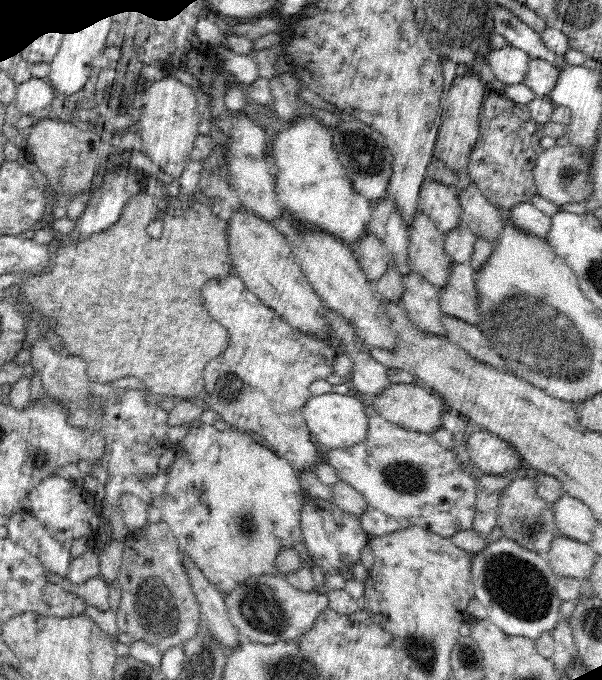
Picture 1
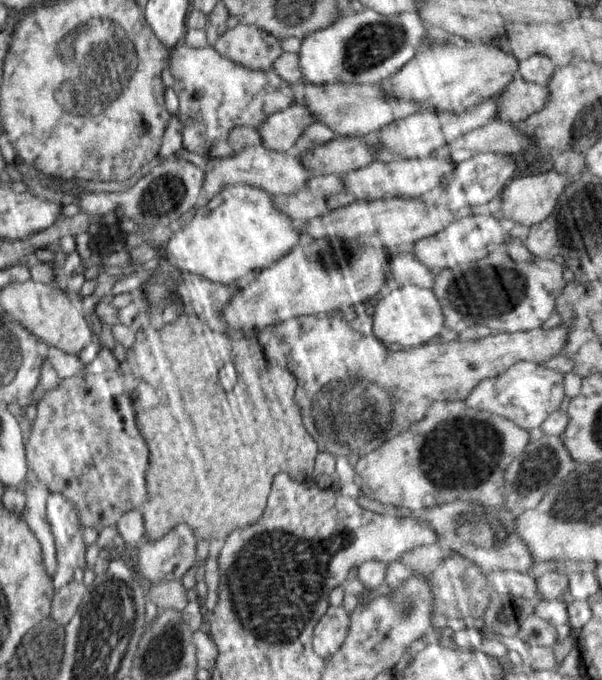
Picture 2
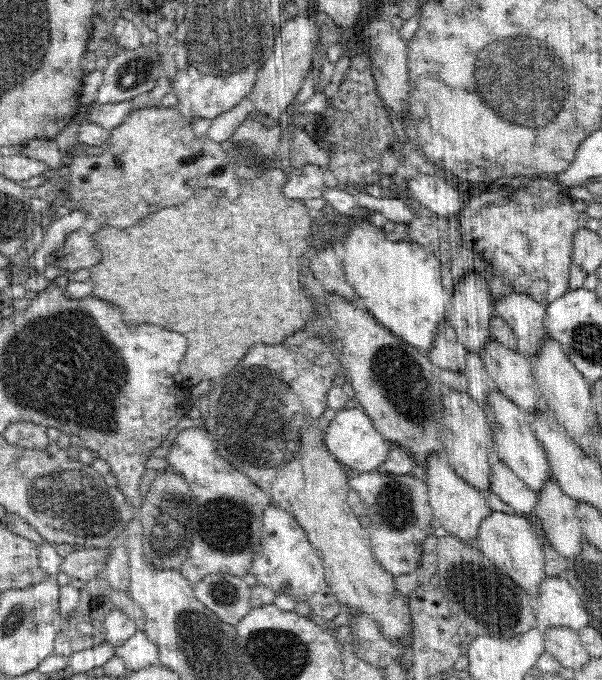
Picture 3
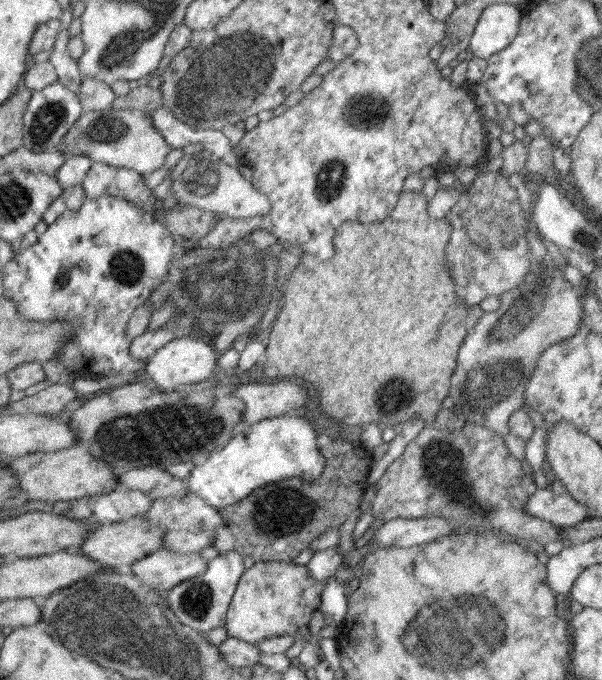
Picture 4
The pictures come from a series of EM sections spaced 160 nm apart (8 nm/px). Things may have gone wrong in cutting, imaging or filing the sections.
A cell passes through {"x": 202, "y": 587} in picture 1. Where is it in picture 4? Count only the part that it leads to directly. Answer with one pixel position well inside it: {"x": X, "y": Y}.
{"x": 343, "y": 152}

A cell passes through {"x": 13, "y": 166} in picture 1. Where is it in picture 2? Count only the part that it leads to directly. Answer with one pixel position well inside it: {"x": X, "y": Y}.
{"x": 63, "y": 517}

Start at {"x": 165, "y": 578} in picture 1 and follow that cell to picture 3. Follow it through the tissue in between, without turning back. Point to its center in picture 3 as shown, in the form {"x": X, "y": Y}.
{"x": 86, "y": 564}

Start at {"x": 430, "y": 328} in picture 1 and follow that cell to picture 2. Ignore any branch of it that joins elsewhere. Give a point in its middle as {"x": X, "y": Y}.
{"x": 408, "y": 179}

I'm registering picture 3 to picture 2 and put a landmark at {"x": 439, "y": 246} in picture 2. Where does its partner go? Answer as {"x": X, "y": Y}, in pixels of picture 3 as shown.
{"x": 427, "y": 452}

